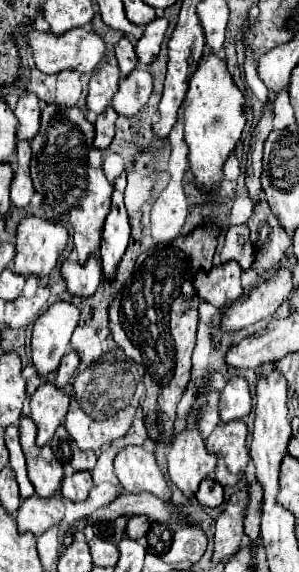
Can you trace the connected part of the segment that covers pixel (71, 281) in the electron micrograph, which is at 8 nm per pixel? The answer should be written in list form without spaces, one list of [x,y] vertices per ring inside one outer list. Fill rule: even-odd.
[[[89,257],[85,265],[63,261],[61,275],[67,281],[69,295],[81,295],[81,297],[91,297],[97,291],[103,277],[97,257]]]

